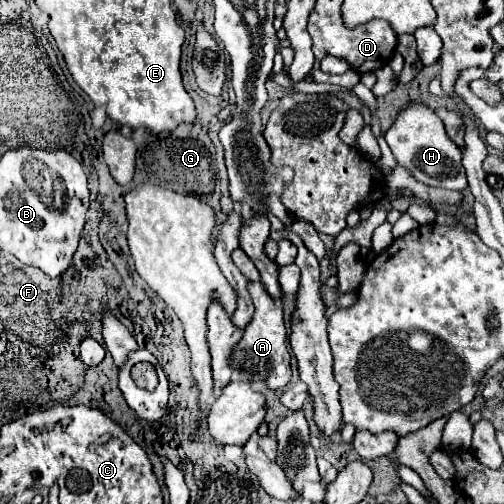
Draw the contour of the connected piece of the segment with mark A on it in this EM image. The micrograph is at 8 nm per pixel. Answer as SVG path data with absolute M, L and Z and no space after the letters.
M250 283L248 291L254 301L254 317L244 329L242 339L238 341L234 353L232 353L232 363L234 367L242 373L242 379L248 381L264 381L268 389L280 389L288 385L292 371L290 371L290 351L288 351L288 333L284 327L284 317L282 309L276 305L276 301L266 293L262 283Z

